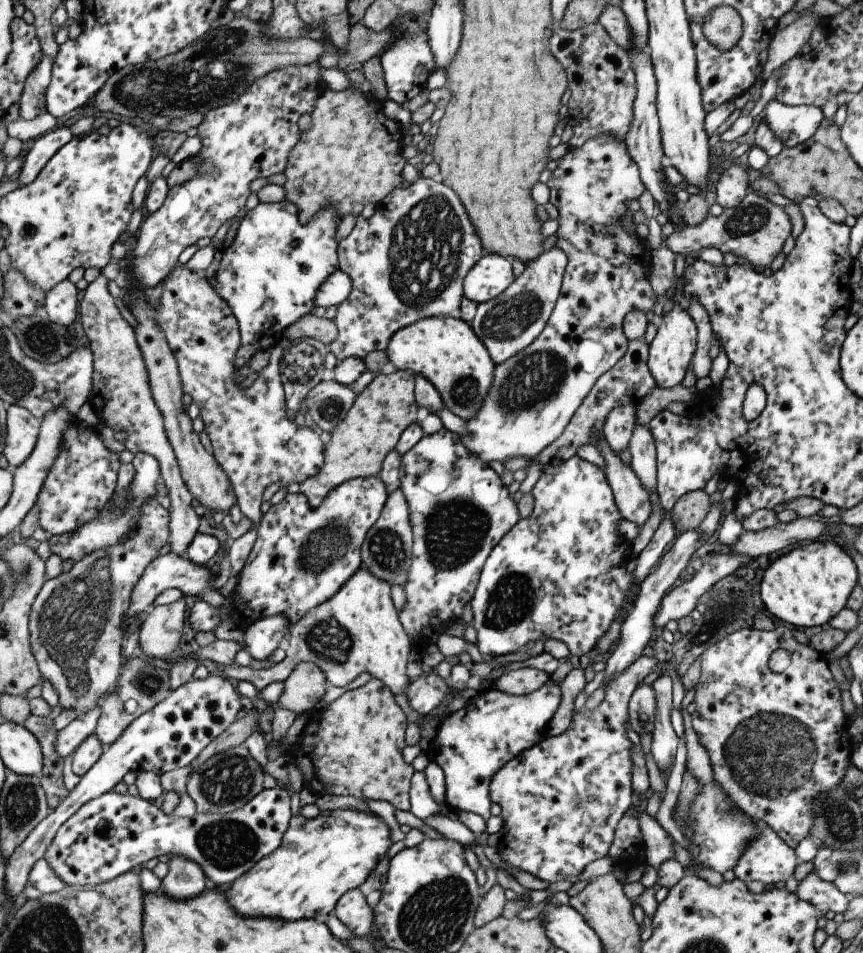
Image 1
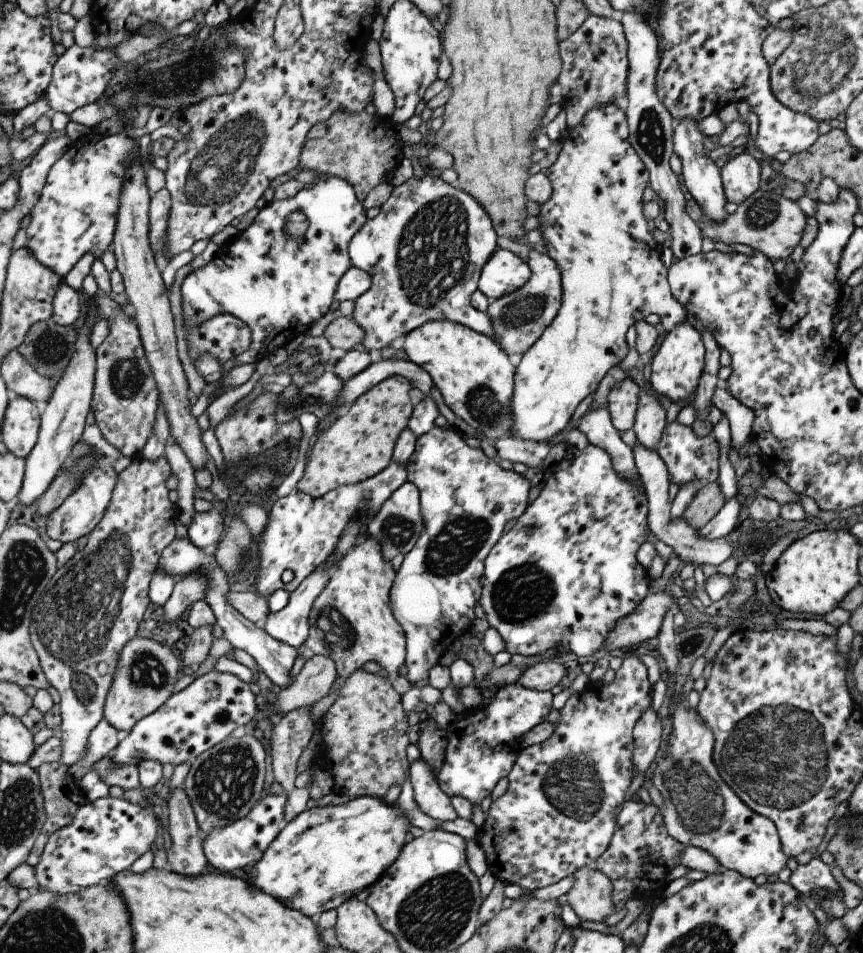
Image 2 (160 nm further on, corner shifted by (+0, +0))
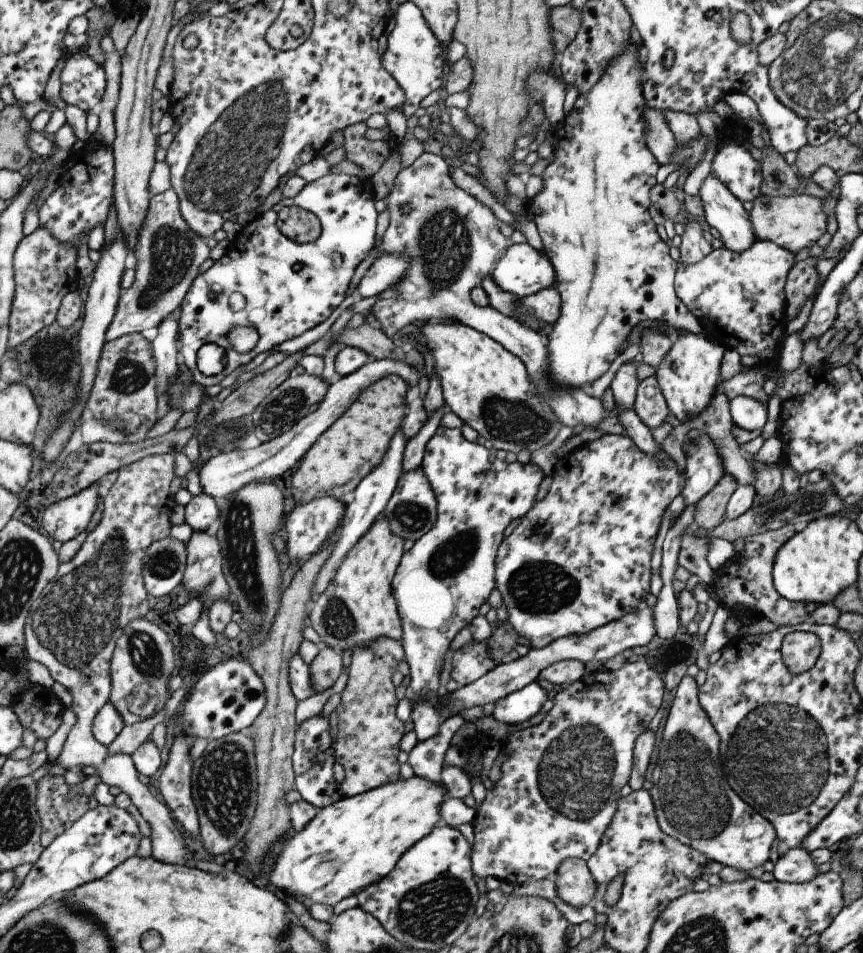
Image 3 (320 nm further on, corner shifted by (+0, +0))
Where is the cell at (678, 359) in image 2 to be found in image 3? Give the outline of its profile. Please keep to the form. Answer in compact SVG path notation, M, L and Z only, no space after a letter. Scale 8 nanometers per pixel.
M687 333L672 339L671 348L656 366L654 375L669 414L673 414L680 423L694 419L710 404L721 382L720 364L725 351L719 343L708 341L703 335Z

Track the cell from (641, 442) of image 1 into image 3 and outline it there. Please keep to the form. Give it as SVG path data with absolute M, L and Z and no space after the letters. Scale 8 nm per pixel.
M655 375L638 381L632 409L650 430L661 424L669 414Z

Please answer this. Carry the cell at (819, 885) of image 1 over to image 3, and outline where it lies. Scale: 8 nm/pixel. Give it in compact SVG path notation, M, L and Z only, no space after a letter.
M793 847L777 857L773 863L772 874L779 882L802 883L817 874L816 866L806 850Z

